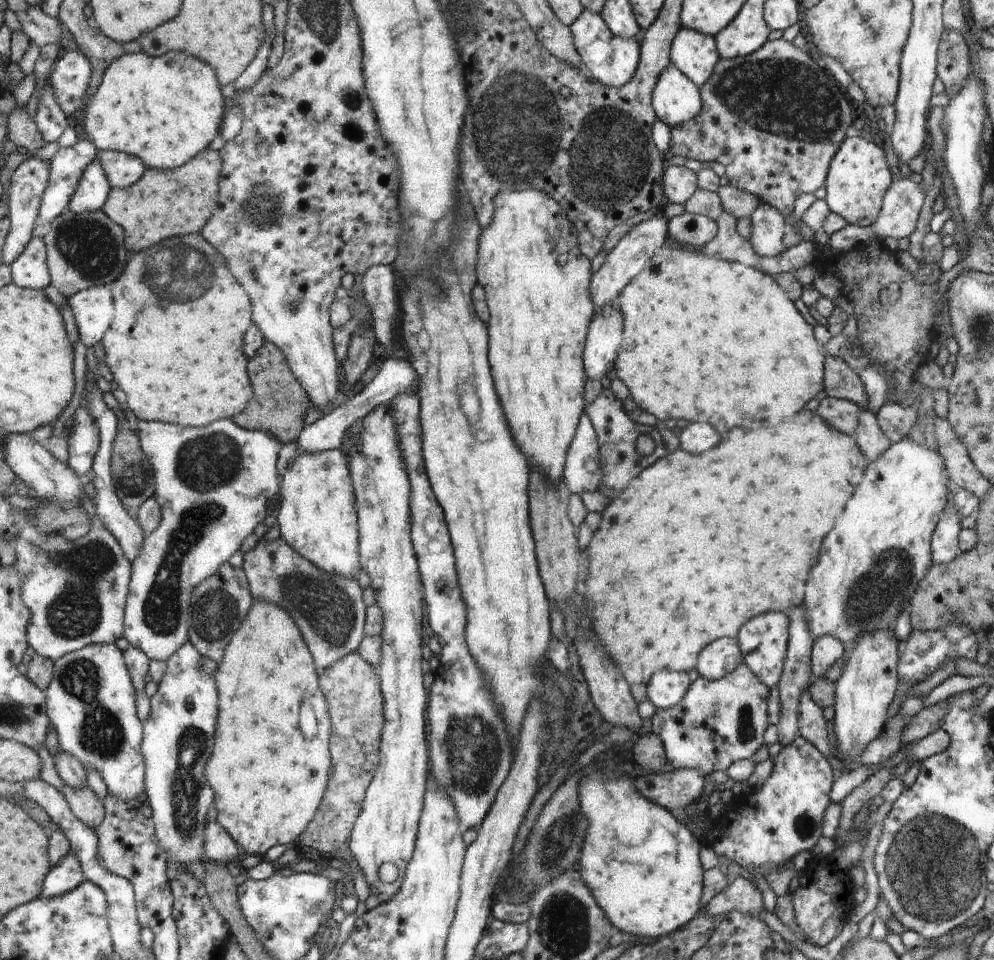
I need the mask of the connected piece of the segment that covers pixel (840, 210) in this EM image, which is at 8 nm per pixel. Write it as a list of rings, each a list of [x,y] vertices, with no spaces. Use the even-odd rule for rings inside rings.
[[[861,134],[860,138],[849,136],[843,140],[843,144],[827,172],[824,184],[825,201],[830,212],[842,216],[847,224],[854,226],[867,227],[874,224],[882,210],[884,194],[892,184],[890,176],[892,174],[886,164],[884,150],[880,146],[873,141],[866,142]]]

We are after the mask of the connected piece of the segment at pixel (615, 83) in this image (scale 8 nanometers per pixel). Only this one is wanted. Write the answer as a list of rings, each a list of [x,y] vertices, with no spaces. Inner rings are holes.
[[[583,10],[580,20],[575,21],[576,24],[572,23],[569,27],[583,69],[604,86],[616,88],[630,82],[630,79],[634,78],[636,71],[639,70],[639,63],[642,62],[642,45],[639,40],[616,36],[608,28],[603,16],[600,16],[600,13],[590,12],[590,10]]]

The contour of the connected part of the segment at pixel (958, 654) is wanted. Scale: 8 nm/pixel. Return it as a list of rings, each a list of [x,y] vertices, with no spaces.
[[[950,624],[948,628],[942,630],[911,630],[904,650],[899,653],[898,675],[900,680],[918,684],[926,680],[928,676],[940,670],[949,660],[964,658],[964,660],[974,660],[978,650],[976,634],[968,628],[966,624]]]

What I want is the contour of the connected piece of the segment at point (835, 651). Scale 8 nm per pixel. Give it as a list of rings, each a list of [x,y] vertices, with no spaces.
[[[823,636],[823,638],[817,638],[813,642],[811,650],[811,666],[812,682],[816,678],[824,678],[827,672],[830,671],[830,666],[834,664],[838,659],[844,656],[845,646],[838,640],[838,638],[832,638],[832,636]]]

